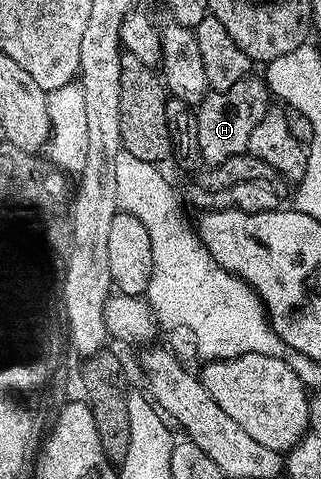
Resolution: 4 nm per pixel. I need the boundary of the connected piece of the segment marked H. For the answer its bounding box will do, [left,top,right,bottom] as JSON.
[196,77,271,164]

